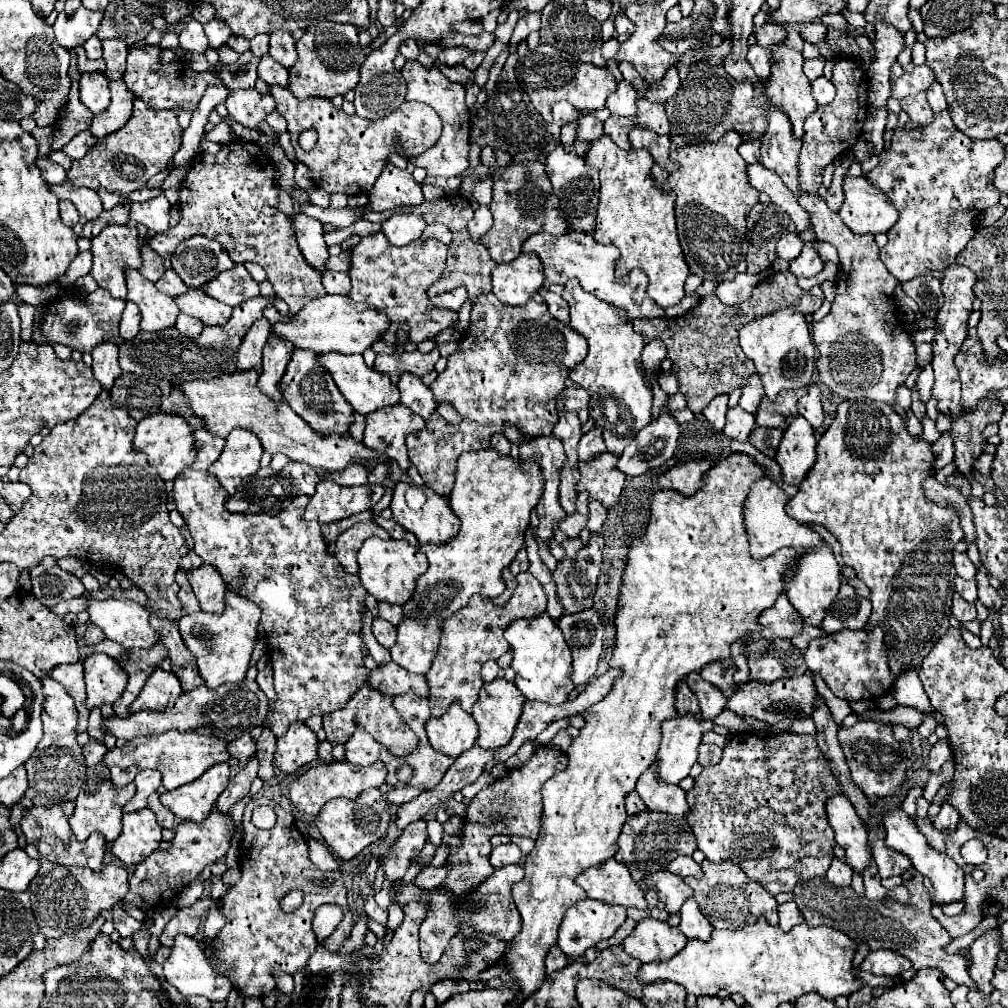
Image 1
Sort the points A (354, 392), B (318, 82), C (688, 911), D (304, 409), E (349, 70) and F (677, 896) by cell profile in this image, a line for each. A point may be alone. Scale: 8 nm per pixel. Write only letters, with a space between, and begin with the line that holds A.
A
B E
C
D
F

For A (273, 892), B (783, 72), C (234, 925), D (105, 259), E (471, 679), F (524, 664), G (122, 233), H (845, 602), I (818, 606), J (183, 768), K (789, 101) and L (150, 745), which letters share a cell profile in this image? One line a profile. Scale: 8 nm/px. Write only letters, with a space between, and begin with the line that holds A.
A C
B K
D G
E
F
H
I
J L

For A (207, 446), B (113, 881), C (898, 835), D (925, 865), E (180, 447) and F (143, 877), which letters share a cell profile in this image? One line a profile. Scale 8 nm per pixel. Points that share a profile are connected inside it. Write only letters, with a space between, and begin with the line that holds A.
A
B
C D
E
F

